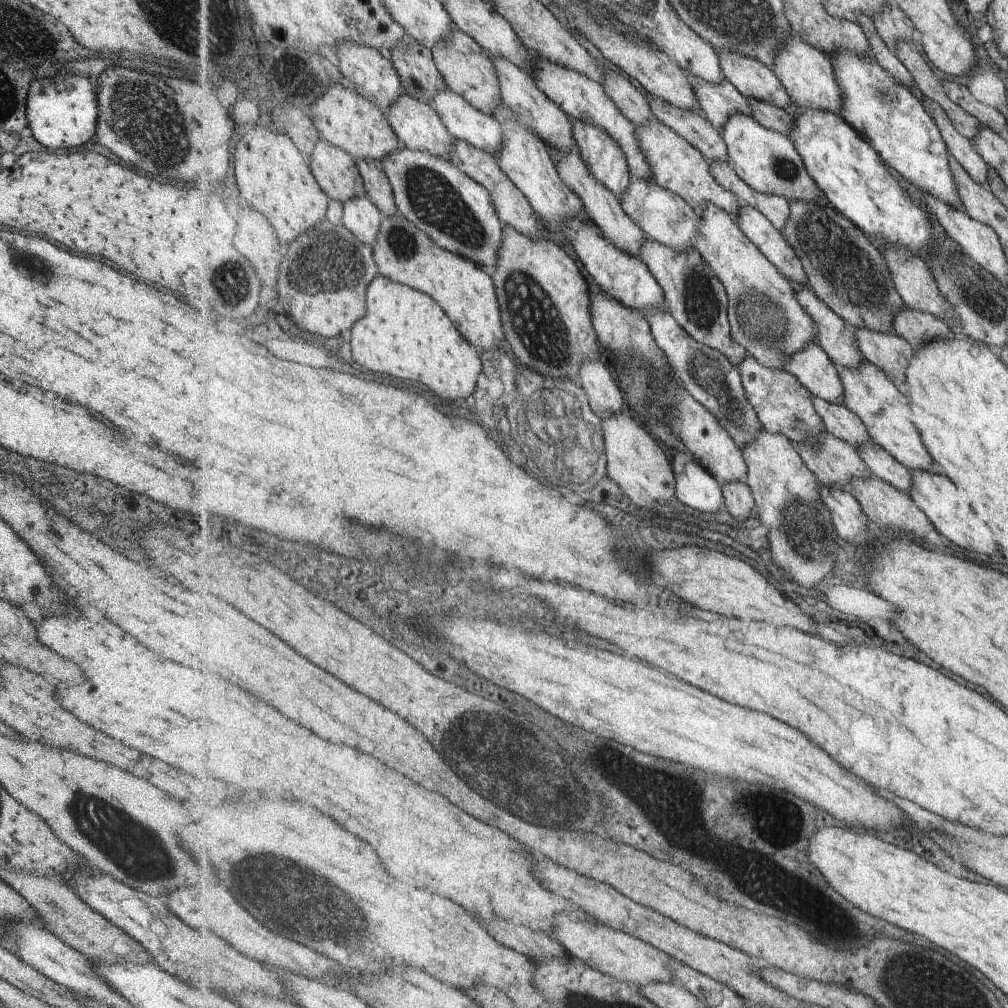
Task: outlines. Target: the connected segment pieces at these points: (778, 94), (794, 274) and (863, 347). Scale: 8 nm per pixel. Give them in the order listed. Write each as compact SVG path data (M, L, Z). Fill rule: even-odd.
M721 49L719 56L724 76L743 96L754 96L785 110L793 104L788 90L764 62L729 49Z
M743 202L741 206L740 216L735 218L741 230L788 279L808 284L802 259L786 239L786 235L754 206Z
M869 327L854 329L863 358L882 368L895 384L903 382L915 352L911 343L895 331L884 333Z

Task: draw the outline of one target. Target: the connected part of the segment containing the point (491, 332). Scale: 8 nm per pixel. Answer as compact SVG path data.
M401 214L384 216L373 250L379 274L431 295L483 356L492 354L507 341L494 278L478 262L439 246Z

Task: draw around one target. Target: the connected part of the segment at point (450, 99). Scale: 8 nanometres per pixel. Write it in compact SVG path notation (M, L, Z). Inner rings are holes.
M450 88L439 91L433 104L454 138L467 139L497 156L503 136L500 122Z

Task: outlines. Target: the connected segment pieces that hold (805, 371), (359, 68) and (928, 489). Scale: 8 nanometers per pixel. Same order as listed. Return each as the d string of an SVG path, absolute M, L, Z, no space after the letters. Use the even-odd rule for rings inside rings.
M811 341L805 350L801 349L790 360L787 359L784 368L791 370L811 394L832 403L844 404L839 368L817 341Z
M343 41L334 52L340 64L338 72L341 76L353 83L359 94L371 99L371 102L377 103L383 110L387 110L404 92L395 65L376 46L357 41Z
M913 469L912 486L909 496L915 501L917 506L923 509L923 512L931 519L931 522L936 526L936 530L945 538L949 539L953 544L959 544L971 552L977 554L989 554L993 556L999 548L997 540L993 538L993 530L981 522L977 518L977 514L973 512L971 506L967 506L961 496L959 489L955 488L955 484L947 475L922 471L921 469Z

